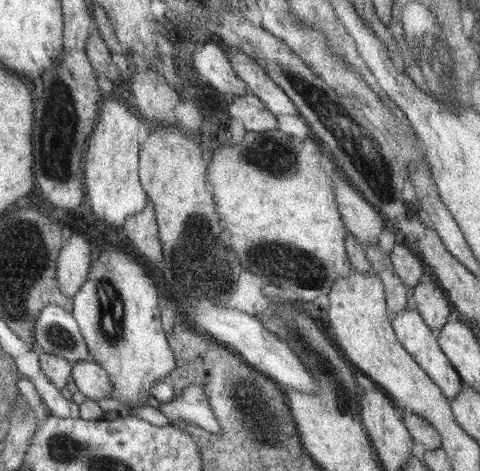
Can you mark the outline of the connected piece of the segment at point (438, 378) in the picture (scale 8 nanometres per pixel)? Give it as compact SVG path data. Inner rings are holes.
M405 309L401 313L395 313L391 317L391 325L395 325L395 335L399 339L399 343L405 347L407 353L411 353L411 357L419 363L419 367L431 377L431 381L443 391L443 395L451 401L455 399L461 389L463 389L463 383L461 383L461 377L459 373L455 371L455 367L451 365L451 361L447 359L447 355L441 351L439 347L439 341L437 341L437 333L423 321L423 317L419 315L419 311L413 311L413 309Z

